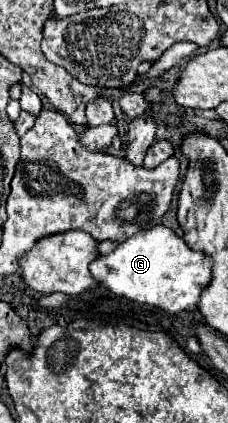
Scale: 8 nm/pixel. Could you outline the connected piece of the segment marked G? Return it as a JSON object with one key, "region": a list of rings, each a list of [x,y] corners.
{"region":[[[164,225],[136,233],[132,239],[120,243],[112,253],[100,255],[90,263],[92,279],[118,297],[158,307],[166,313],[180,313],[196,309],[200,291],[208,285],[212,261],[198,251],[190,251],[182,237]]]}

